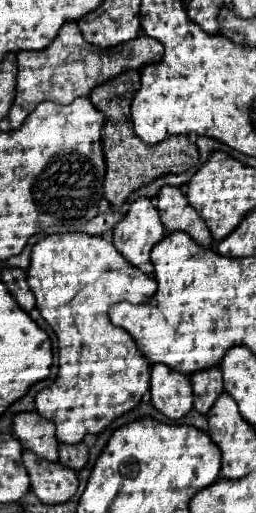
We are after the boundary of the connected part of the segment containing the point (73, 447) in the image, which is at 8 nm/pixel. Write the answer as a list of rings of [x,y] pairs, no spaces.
[[[60,444],[60,462],[80,472],[88,464],[88,446],[86,444]]]

